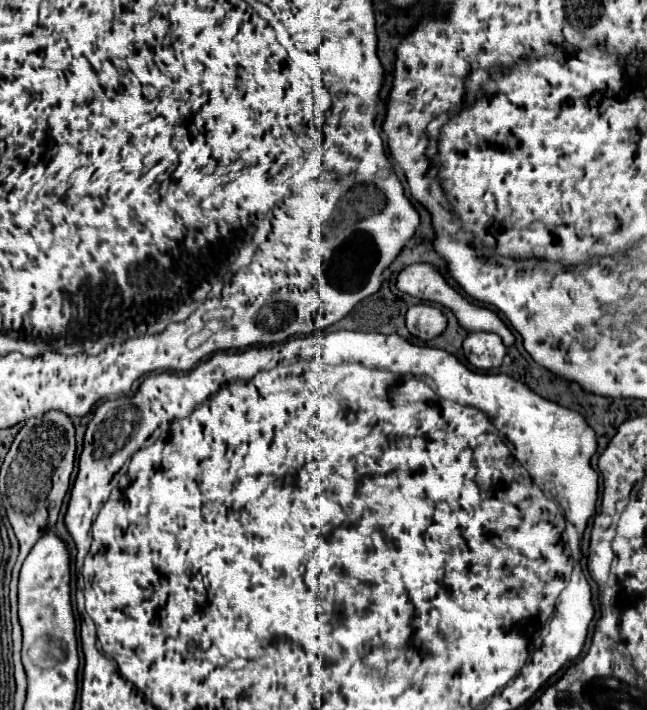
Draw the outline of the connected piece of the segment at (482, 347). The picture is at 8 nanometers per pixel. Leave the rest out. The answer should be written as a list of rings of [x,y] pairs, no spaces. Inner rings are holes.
[[[470,332],[464,340],[464,356],[478,370],[492,370],[502,364],[506,346],[490,332]]]

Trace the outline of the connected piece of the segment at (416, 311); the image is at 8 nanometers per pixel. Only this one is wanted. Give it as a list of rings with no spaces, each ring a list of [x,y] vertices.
[[[416,304],[410,306],[406,312],[406,328],[410,330],[412,336],[428,342],[444,332],[446,316],[436,306]]]

